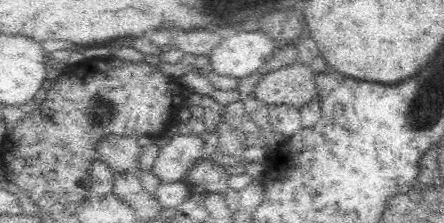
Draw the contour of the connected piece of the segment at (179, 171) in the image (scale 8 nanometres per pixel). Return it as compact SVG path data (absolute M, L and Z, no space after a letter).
M171 133L166 143L160 147L158 158L150 169L162 183L185 181L190 165L203 156L205 136L180 135Z

